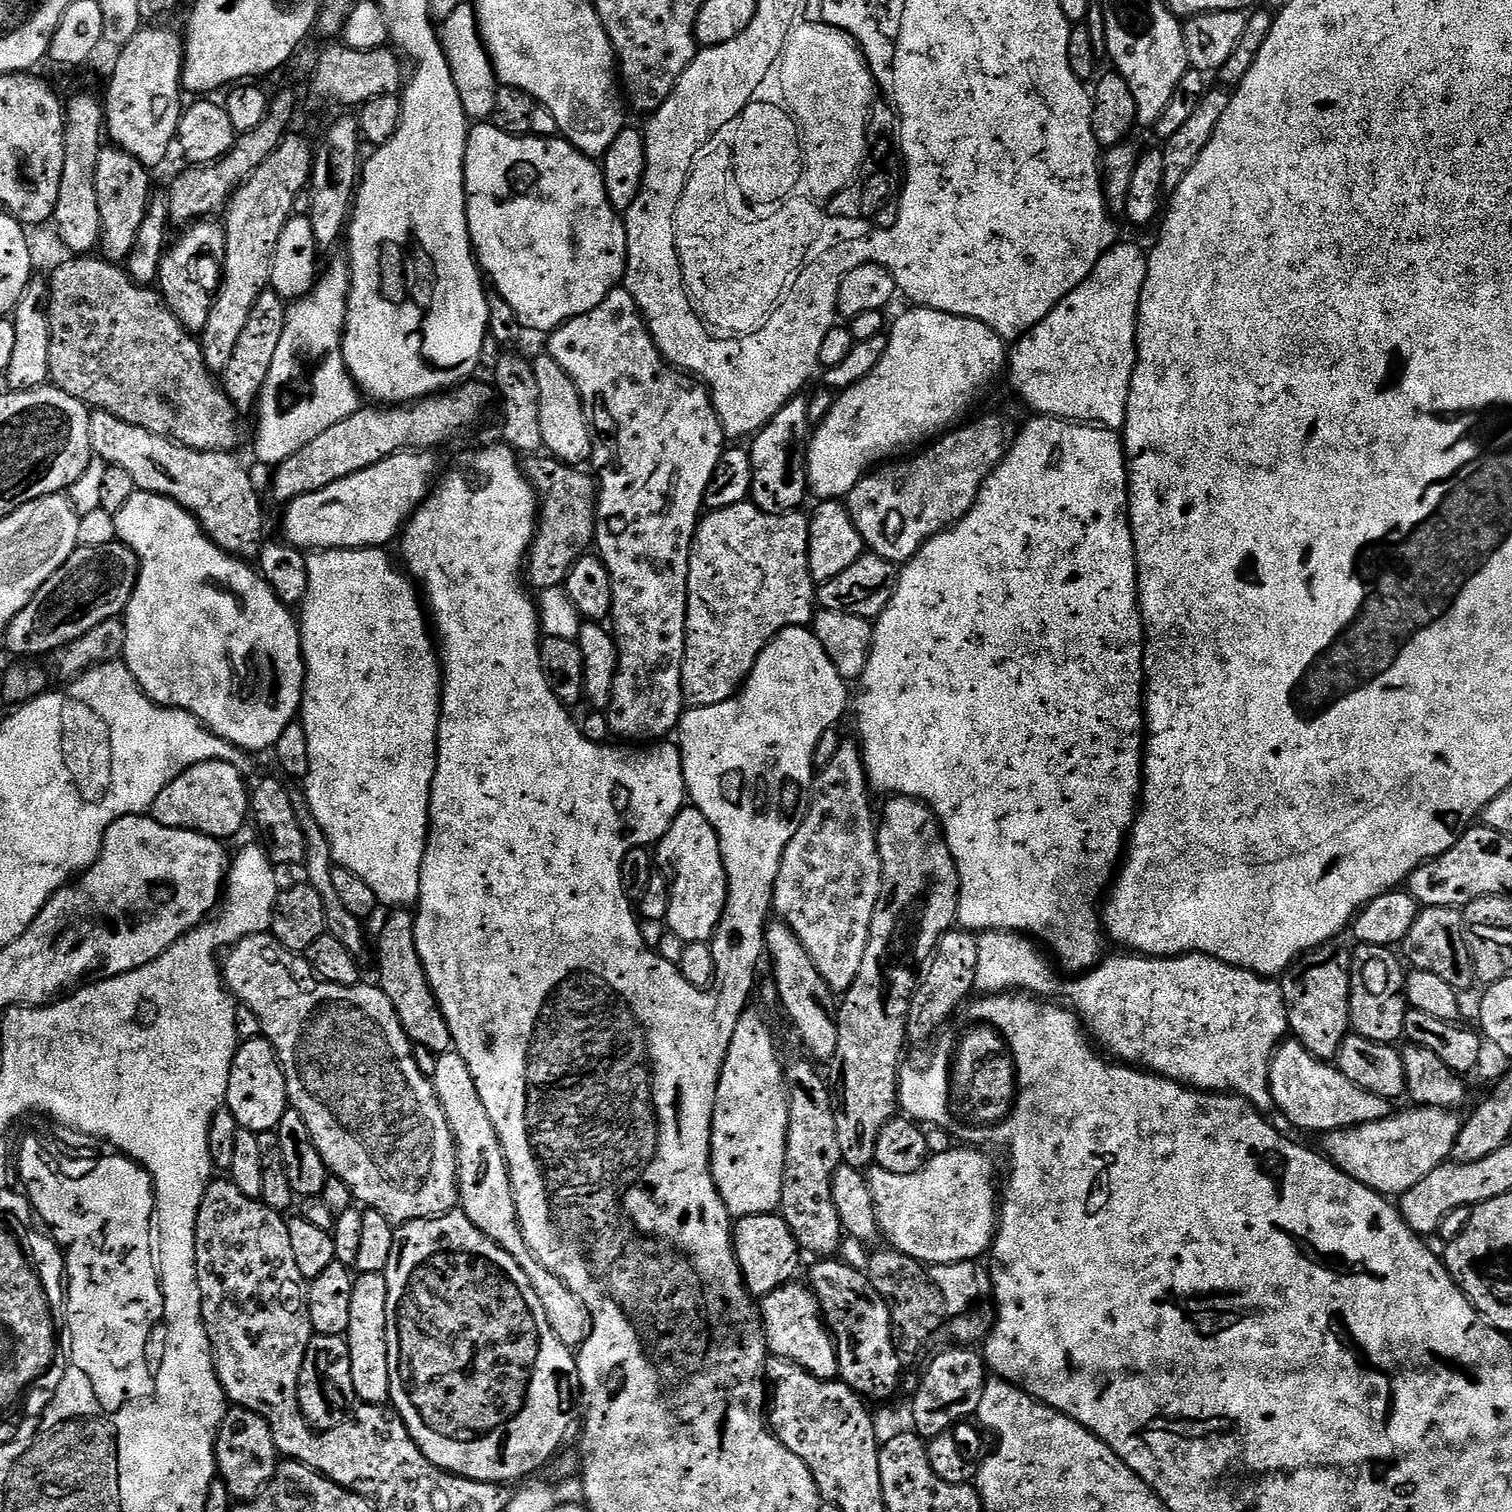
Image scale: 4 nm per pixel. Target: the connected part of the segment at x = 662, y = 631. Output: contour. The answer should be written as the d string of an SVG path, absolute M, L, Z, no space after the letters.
M617 286L612 289L610 294L606 294L606 298L602 298L602 302L598 302L598 306L594 306L594 310L590 310L586 314L576 316L572 320L568 320L560 327L552 329L550 335L547 337L548 348L546 348L547 355L554 358L554 362L558 362L558 366L562 366L562 370L566 370L566 374L574 382L574 386L578 390L578 394L584 403L584 413L588 416L589 425L594 429L594 436L597 441L600 440L606 447L612 448L612 452L616 455L616 468L617 472L604 472L598 476L598 495L596 497L596 539L594 541L595 551L598 553L600 560L606 566L606 570L610 574L610 582L612 583L612 614L610 617L610 631L613 640L616 642L616 677L614 678L612 698L608 702L606 715L610 722L610 730L612 736L618 738L621 736L621 741L636 742L632 740L648 740L647 742L656 742L661 738L668 738L668 736L677 731L680 726L680 718L686 711L684 702L684 695L682 694L682 662L684 661L684 635L686 634L686 606L688 605L688 575L690 574L690 550L692 549L692 540L696 537L696 525L702 516L702 509L704 508L704 495L706 494L706 486L710 486L710 478L714 478L714 466L718 466L718 458L722 458L726 447L726 437L724 434L724 427L718 418L718 414L712 405L712 393L700 383L699 380L693 378L691 375L685 374L678 368L673 368L671 364L667 363L660 352L656 349L655 344L652 342L652 335L648 332L648 325L643 316L640 314L639 306L634 302L634 298L626 291L623 286Z

